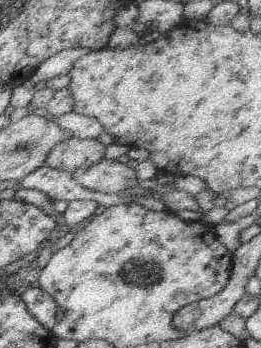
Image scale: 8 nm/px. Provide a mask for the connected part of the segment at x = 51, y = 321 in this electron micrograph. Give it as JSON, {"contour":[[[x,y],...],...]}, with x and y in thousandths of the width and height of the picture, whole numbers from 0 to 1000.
{"contour":[[[146,819],[103,828],[84,842],[84,862],[100,871],[119,905],[184,948],[199,948],[218,934],[215,899],[218,871],[195,848],[165,842],[165,830]]]}

